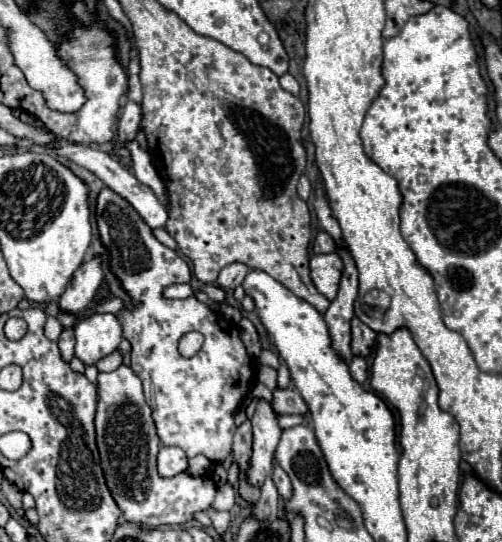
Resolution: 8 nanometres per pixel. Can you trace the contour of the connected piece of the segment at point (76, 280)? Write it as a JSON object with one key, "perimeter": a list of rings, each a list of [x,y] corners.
{"perimeter":[[[100,255],[90,257],[88,261],[78,267],[78,271],[72,275],[70,283],[66,285],[66,291],[60,295],[60,307],[68,313],[80,313],[88,307],[88,303],[94,299],[100,283],[104,279],[102,273],[102,259]]]}

